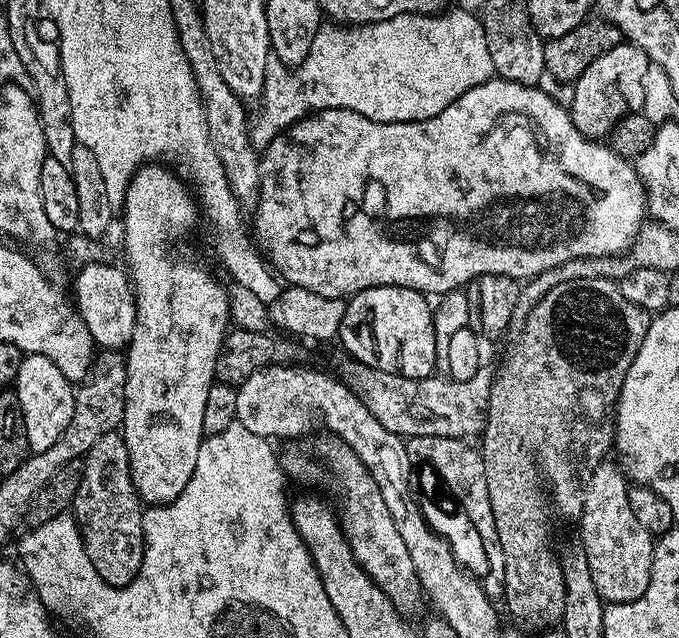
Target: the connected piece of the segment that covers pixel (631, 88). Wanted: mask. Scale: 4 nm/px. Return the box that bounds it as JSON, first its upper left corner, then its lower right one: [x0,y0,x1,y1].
[569,42,649,142]

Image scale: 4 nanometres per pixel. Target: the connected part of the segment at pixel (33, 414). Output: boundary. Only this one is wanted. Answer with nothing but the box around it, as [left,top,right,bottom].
[14,355,76,453]

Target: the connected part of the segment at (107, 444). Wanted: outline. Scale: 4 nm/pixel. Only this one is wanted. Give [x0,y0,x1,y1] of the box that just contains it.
[70,431,144,587]

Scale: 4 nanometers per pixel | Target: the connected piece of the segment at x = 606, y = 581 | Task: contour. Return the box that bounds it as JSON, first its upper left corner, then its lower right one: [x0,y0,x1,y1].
[578,470,655,604]

